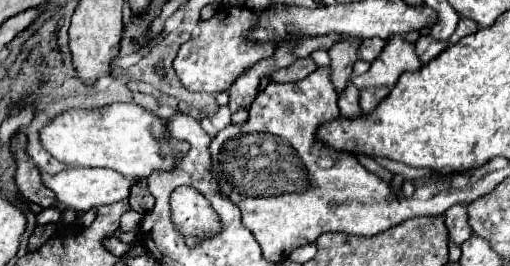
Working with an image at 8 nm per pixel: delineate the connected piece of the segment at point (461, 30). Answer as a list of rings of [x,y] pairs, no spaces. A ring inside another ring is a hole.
[[[461,18],[459,24],[457,24],[457,30],[453,32],[453,36],[451,36],[447,42],[449,42],[449,44],[455,44],[455,42],[459,42],[463,36],[469,36],[469,34],[475,34],[475,32],[477,32],[477,24],[471,22],[471,20]]]

